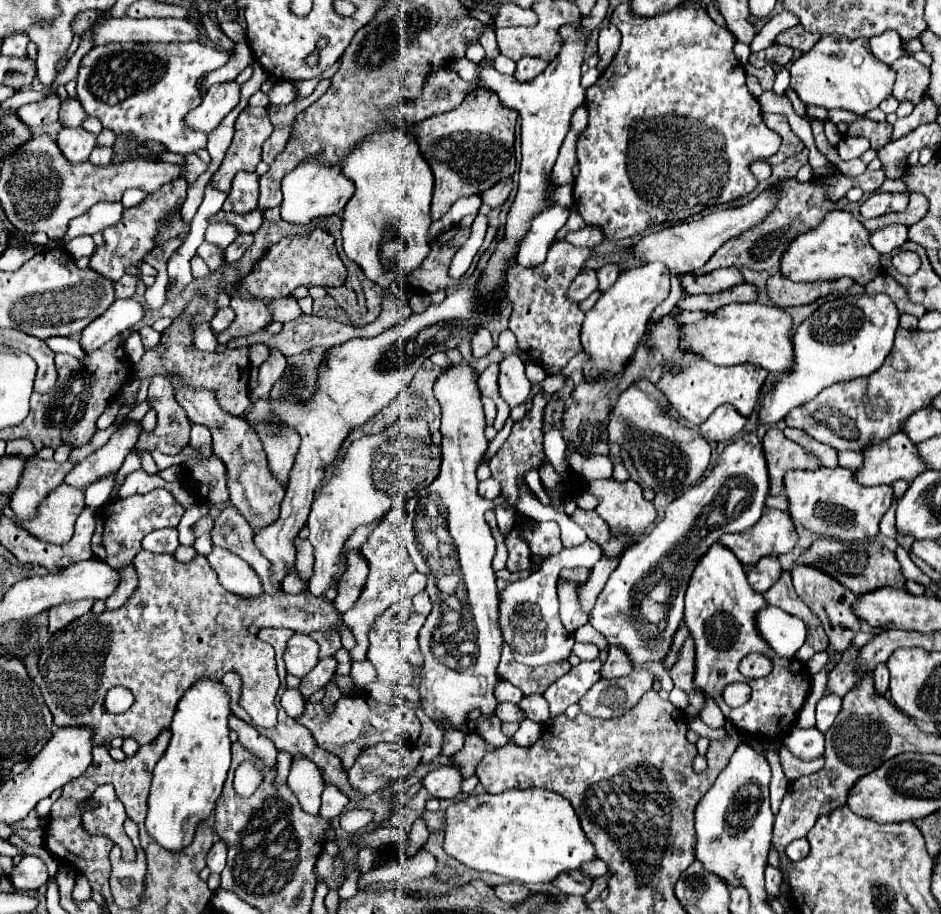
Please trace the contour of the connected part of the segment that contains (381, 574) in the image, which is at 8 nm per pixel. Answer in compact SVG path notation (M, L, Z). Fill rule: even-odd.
M392 508L389 516L385 516L381 520L381 524L369 534L367 542L363 544L363 556L369 564L369 578L367 584L359 596L359 600L355 602L355 606L351 610L347 610L343 614L343 622L347 624L347 628L351 628L353 636L355 636L355 648L349 650L353 660L365 660L367 658L367 632L375 620L375 616L379 616L383 610L387 610L393 602L399 600L399 588L401 582L415 572L415 564L409 558L407 548L403 546L401 540L393 538L393 531L405 525L407 514L404 508Z

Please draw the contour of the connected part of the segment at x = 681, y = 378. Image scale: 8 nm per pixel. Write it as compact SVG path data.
M667 360L663 364L663 376L655 384L659 392L667 398L671 408L679 414L679 418L687 420L693 426L703 424L715 408L723 404L731 404L741 416L749 416L755 410L757 404L757 394L767 378L767 372L755 364L739 364L731 368L715 368L715 364L707 362L691 362L691 364L681 364L679 370L675 370L675 362Z

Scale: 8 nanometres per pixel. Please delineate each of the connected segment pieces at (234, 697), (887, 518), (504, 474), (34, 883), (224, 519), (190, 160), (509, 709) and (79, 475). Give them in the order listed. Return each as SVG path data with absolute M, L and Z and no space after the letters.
M230 671L223 676L221 682L225 684L227 694L229 694L229 698L231 698L231 704L229 704L229 706L231 706L231 712L237 714L237 716L241 716L241 720L245 718L245 721L251 724L251 716L249 716L245 710L241 710L241 706L239 706L241 684L239 684L237 676L233 676L233 671Z
M892 499L892 503L889 510L883 516L879 524L880 531L892 539L895 539L895 536L897 535L895 526L896 525L895 512L897 509L897 504L898 502L895 499Z
M543 394L533 396L531 410L525 414L525 418L521 422L513 424L511 436L507 438L507 442L499 448L499 452L489 462L491 476L501 484L501 494L507 496L509 504L517 502L517 478L525 476L525 472L529 472L531 468L539 468L539 464L545 458L545 452L543 452L543 412L545 412L545 404L547 404L547 400L543 398Z
M23 856L23 860L13 868L11 882L17 890L37 890L41 884L45 884L49 878L47 866L37 856Z
M227 506L217 514L217 518L213 522L213 530L211 530L211 540L215 546L227 548L229 552L233 552L233 554L241 556L245 562L249 562L251 568L263 580L263 588L267 594L279 592L279 588L267 588L267 580L265 580L267 578L267 560L253 544L253 530L235 506Z
M189 154L185 156L185 180L187 182L193 182L207 169L207 164L204 163L196 154Z
M510 702L499 703L495 714L502 722L515 721L520 723L525 720L525 716L523 716L523 712L521 712L518 706Z
M125 424L117 434L113 434L113 438L103 448L95 450L83 462L79 462L63 482L85 490L87 484L93 484L103 476L115 474L121 468L125 456L135 450L139 432L141 424Z

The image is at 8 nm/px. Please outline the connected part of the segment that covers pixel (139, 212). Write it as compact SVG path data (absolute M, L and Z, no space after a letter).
M175 180L175 184L165 184L159 192L149 194L141 204L133 206L133 208L125 208L121 214L121 220L113 226L107 226L103 230L105 236L105 246L97 248L95 256L89 260L89 268L99 272L101 276L105 276L107 280L117 282L123 274L127 266L133 266L137 262L141 262L145 258L145 254L149 254L155 246L155 232L159 222L163 220L163 216L175 208L179 208L183 204L187 196L187 182L185 180Z

